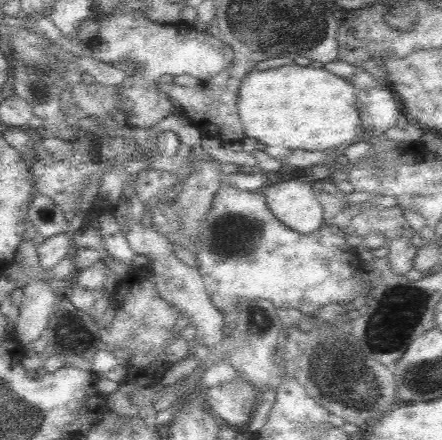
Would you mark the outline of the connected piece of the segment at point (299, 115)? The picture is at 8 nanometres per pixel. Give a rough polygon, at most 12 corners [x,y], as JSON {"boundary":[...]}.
{"boundary":[[286,64],[244,76],[245,136],[293,151],[361,133],[352,83]]}

